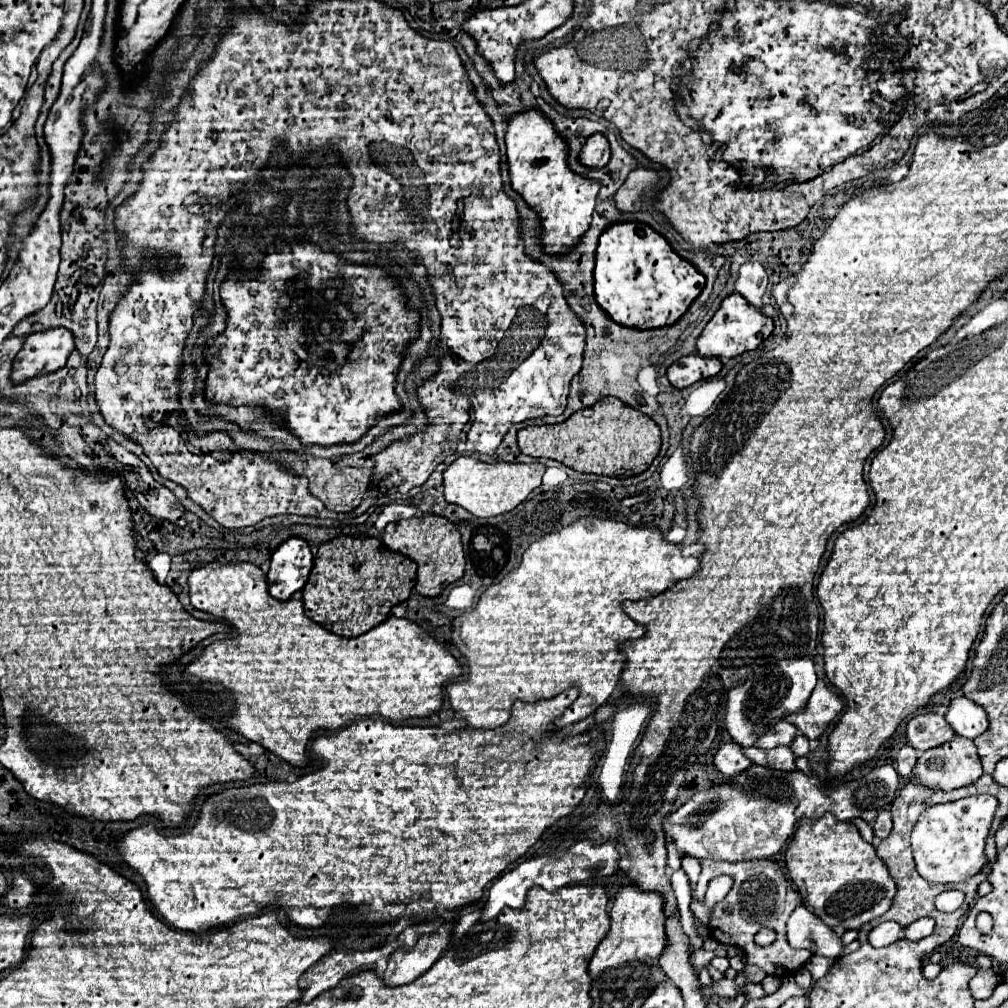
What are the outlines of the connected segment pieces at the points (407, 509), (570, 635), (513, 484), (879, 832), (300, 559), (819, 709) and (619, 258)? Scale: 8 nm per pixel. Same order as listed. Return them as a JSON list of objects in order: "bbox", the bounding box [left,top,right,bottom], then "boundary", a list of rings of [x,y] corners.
[{"bbox":[376,503,420,531],"boundary":[[[390,503],[382,509],[382,513],[378,515],[376,519],[376,529],[378,531],[384,531],[384,527],[390,523],[390,521],[400,521],[400,519],[408,519],[408,517],[414,517],[414,515],[420,515],[420,511],[412,505],[402,505],[402,503]]]},{"bbox":[446,517,698,729],"boundary":[[[582,517],[568,527],[534,541],[524,551],[522,565],[506,575],[506,585],[496,583],[488,587],[480,595],[478,605],[456,617],[450,625],[452,643],[468,663],[466,679],[446,687],[452,711],[464,719],[468,727],[498,727],[508,721],[508,709],[514,701],[534,703],[552,699],[558,693],[576,687],[580,691],[578,699],[554,721],[554,727],[564,729],[586,719],[606,703],[620,681],[624,655],[618,651],[618,645],[644,635],[644,627],[622,611],[622,601],[658,595],[696,571],[698,559],[682,557],[680,547],[664,541],[658,529],[630,527],[612,519]]]},{"bbox":[444,457,544,517],"boundary":[[[458,457],[444,471],[444,497],[448,503],[456,503],[476,517],[494,517],[522,503],[542,483],[544,469],[540,463],[484,463],[474,457]]]},{"bbox":[874,811,892,839],"boundary":[[[882,811],[882,813],[878,813],[878,817],[876,817],[876,821],[874,821],[874,835],[876,835],[876,839],[884,839],[884,837],[888,837],[890,835],[890,831],[892,831],[892,817],[890,817],[890,811]]]},{"bbox":[268,537,312,601],"boundary":[[[290,537],[284,541],[270,559],[268,587],[270,595],[286,601],[304,587],[312,569],[312,551],[302,537]]]},{"bbox":[788,681,842,739],"boundary":[[[818,681],[812,691],[804,711],[796,711],[796,715],[788,715],[788,723],[796,725],[800,733],[808,739],[818,739],[828,723],[842,711],[842,699],[834,693],[824,681]]]},{"bbox":[594,221,704,327],"boundary":[[[640,221],[610,225],[598,241],[594,293],[598,305],[626,327],[664,327],[676,323],[704,289],[704,275],[676,255],[670,243]]]}]

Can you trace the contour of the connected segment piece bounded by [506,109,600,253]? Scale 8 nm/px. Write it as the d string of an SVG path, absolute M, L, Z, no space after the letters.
M520 111L506 127L506 149L512 189L518 191L542 219L542 245L546 253L566 253L590 227L600 191L596 179L576 175L568 167L568 145L560 139L554 123L540 111Z

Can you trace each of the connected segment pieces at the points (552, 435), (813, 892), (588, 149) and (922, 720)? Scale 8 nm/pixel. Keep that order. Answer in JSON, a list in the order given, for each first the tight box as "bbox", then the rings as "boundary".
[{"bbox":[518,397,660,477],"boundary":[[[604,397],[592,407],[572,413],[556,425],[532,425],[518,431],[518,447],[530,457],[548,457],[580,473],[632,477],[648,469],[660,451],[658,425],[616,397]]]},{"bbox":[786,813,896,929],"boundary":[[[826,813],[820,819],[802,819],[786,849],[786,865],[792,881],[806,885],[806,907],[820,915],[828,925],[860,929],[876,917],[882,917],[896,895],[894,879],[884,861],[878,859],[874,845],[864,841],[858,829],[848,821],[838,821]]]},{"bbox":[580,133,610,167],"boundary":[[[602,133],[592,135],[582,147],[580,161],[588,167],[604,167],[610,161],[610,145]]]},{"bbox":[906,713,956,751],"boundary":[[[920,713],[912,717],[906,725],[908,743],[918,751],[928,751],[932,747],[938,747],[950,741],[954,735],[956,735],[954,729],[938,713]]]}]

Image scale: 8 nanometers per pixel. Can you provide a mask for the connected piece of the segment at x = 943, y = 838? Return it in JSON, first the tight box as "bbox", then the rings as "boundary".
{"bbox":[912,795,998,883],"boundary":[[[972,795],[954,803],[928,807],[916,823],[924,827],[920,831],[912,829],[912,851],[918,873],[934,883],[962,883],[974,877],[980,866],[987,863],[984,835],[990,833],[996,809],[998,801],[992,795]]]}

